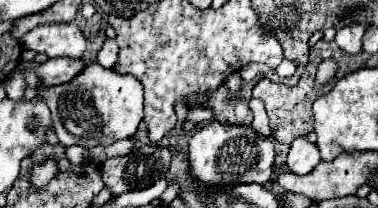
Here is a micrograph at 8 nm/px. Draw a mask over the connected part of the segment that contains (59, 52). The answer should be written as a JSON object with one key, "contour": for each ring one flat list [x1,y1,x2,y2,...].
{"contour":[[46,24,36,26,24,40,20,40,24,48,34,52,42,52,48,58,80,58,86,48,86,38,76,24]]}

